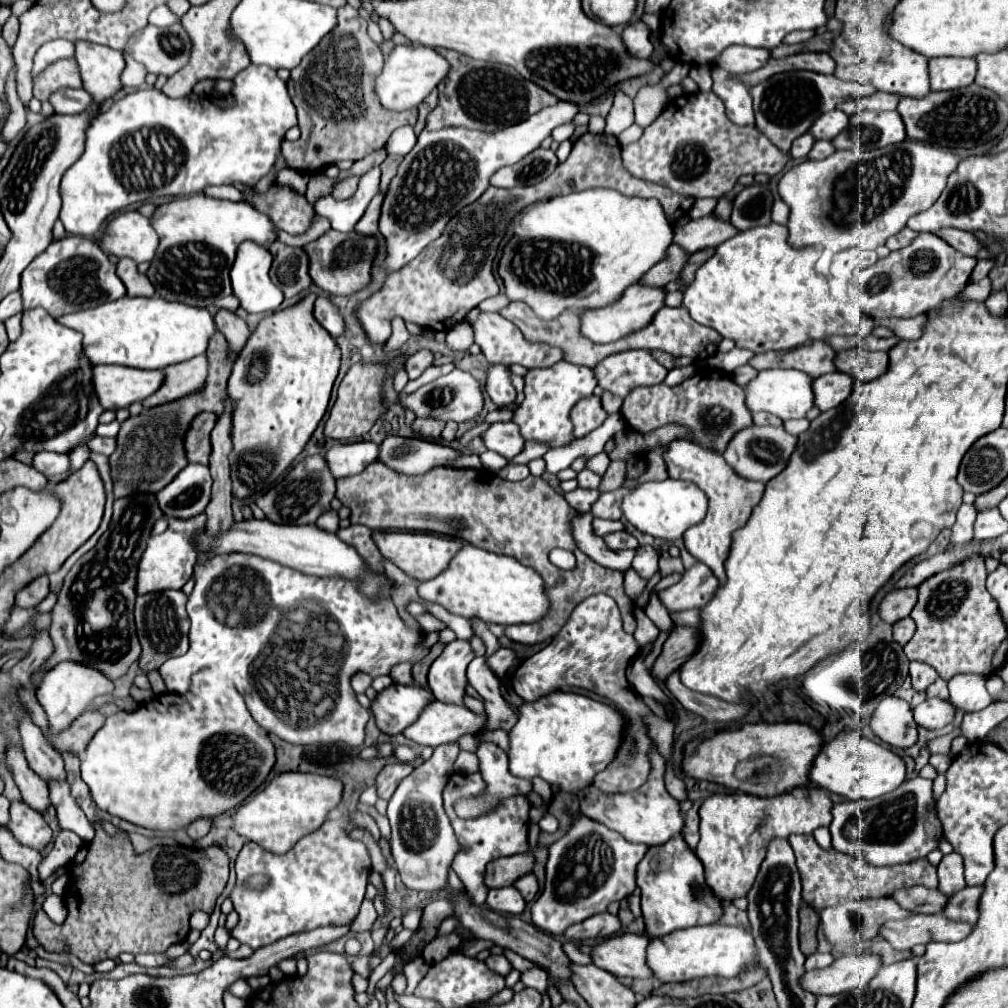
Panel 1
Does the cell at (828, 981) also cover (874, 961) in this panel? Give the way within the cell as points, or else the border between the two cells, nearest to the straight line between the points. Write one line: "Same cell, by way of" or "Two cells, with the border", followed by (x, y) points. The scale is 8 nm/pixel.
Same cell, by way of (843, 973)

